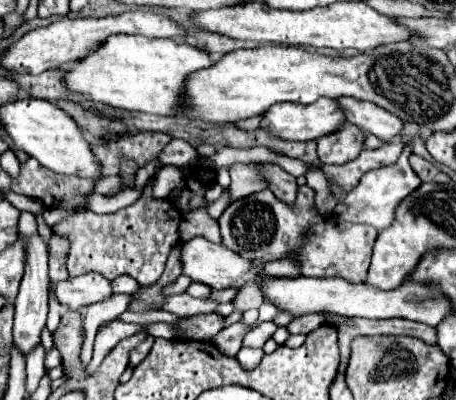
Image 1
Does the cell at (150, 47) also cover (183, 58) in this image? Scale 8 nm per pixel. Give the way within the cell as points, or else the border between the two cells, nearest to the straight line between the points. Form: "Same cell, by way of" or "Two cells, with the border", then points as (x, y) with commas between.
Same cell, by way of (167, 51)

